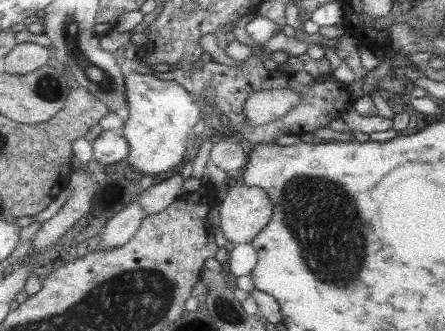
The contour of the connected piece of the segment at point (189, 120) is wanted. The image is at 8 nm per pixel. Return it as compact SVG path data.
M139 67L126 75L130 118L122 134L130 140L132 153L127 158L139 176L150 180L152 176L174 172L186 160L188 136L192 128L204 120L202 107L192 100L192 94L177 81L157 78L153 73Z

